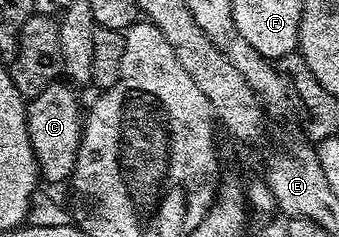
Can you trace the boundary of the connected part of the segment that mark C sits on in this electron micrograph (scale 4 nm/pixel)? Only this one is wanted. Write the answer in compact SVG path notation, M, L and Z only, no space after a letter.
M54 82L43 94L28 101L27 134L31 138L31 150L37 159L37 170L42 181L61 184L70 179L77 165L77 155L83 131L83 104L77 101L78 89L68 82Z

